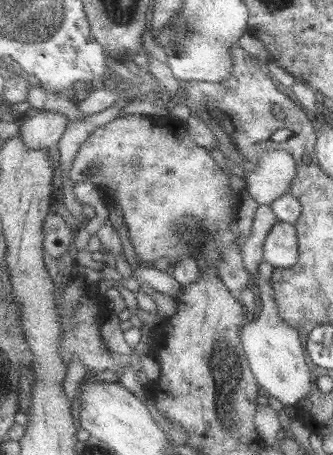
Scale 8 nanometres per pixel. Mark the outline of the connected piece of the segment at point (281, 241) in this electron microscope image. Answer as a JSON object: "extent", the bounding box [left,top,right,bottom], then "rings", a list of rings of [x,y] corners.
{"extent":[262,222,298,268],"rings":[[[277,222],[267,233],[262,247],[262,261],[274,268],[290,268],[297,261],[298,253],[294,225]]]}

